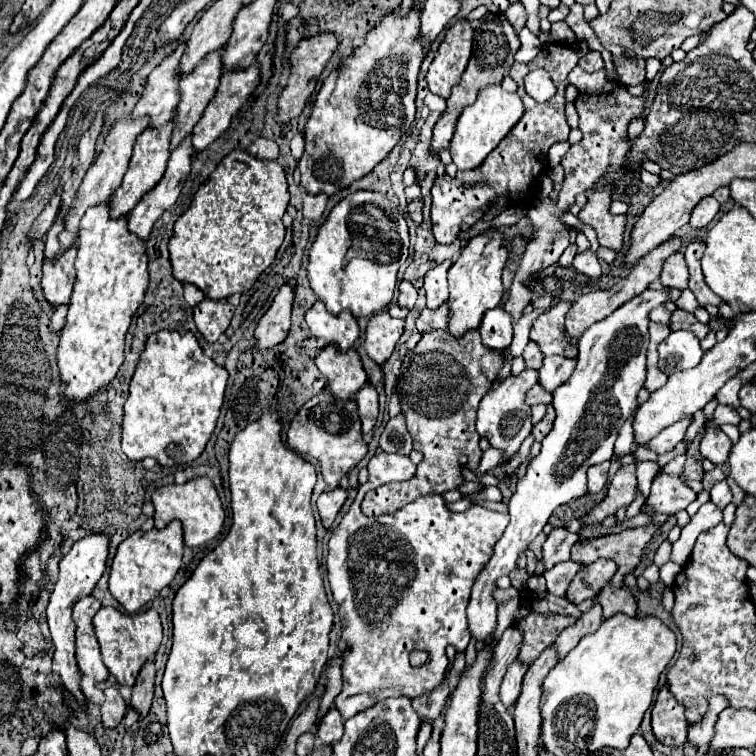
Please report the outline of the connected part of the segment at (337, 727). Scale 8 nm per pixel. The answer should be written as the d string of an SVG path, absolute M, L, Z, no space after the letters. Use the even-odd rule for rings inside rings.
M330 708L328 714L318 724L318 738L324 744L332 744L332 742L338 742L340 740L342 732L344 732L344 720L336 712L336 708Z

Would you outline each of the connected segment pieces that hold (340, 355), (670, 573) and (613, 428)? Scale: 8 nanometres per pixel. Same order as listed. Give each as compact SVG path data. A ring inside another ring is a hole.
M328 344L316 356L316 366L328 378L332 394L340 400L352 398L368 380L362 368L360 354L354 348L340 352L334 344Z
M666 564L666 566L662 566L660 568L660 580L670 588L672 584L674 584L676 580L676 576L680 573L683 566L678 564Z
M644 290L620 306L614 316L590 326L582 334L578 342L578 364L572 376L552 392L552 406L556 410L554 426L542 440L540 454L528 462L526 474L518 478L516 494L508 502L510 524L496 544L492 560L486 564L484 572L480 572L472 588L468 624L476 640L486 640L496 628L498 604L492 598L496 578L516 568L518 552L526 552L526 546L542 532L558 506L586 494L586 470L596 462L612 458L618 430L636 410L636 396L646 380L648 312L666 302L670 302L668 290Z

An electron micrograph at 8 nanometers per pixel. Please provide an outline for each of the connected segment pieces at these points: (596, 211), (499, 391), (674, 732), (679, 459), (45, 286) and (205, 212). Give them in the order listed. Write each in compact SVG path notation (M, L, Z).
M608 182L600 190L592 192L588 196L586 206L578 212L578 220L596 230L600 246L620 252L622 244L624 244L622 234L624 234L624 226L626 226L626 216L614 216L608 210L610 202L612 202L614 186L616 186L616 182Z
M524 370L518 376L508 376L502 382L494 382L492 388L488 390L488 394L480 402L476 428L478 428L478 434L490 442L492 448L504 452L500 464L508 464L514 458L514 454L518 452L524 438L530 434L530 428L532 428L530 406L526 406L524 396L534 384L536 384L536 370Z
M660 688L652 708L652 728L656 738L666 746L680 748L686 742L688 726L684 706L676 702L668 688Z
M684 454L676 456L670 464L664 466L664 474L654 478L648 506L652 506L658 512L664 512L664 514L676 514L676 512L684 510L690 502L696 500L698 494L680 480L684 460L686 460Z
M76 246L68 248L68 252L60 254L56 258L56 264L44 264L44 276L42 276L42 290L46 302L52 306L68 304L74 284L74 258L76 258Z
M234 150L216 166L210 178L198 188L190 208L176 220L170 238L172 276L180 282L198 286L210 300L222 300L232 294L246 292L256 278L272 264L282 240L282 216L288 206L288 184L284 168L272 160L258 160L244 150Z

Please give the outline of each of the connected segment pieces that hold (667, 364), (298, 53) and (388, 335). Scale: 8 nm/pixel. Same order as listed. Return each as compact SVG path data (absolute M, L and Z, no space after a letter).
M690 330L670 332L670 336L658 346L658 352L660 352L658 368L668 376L672 372L698 366L704 354L698 338Z
M320 34L320 36L312 36L312 38L304 38L298 42L298 46L292 50L290 54L290 76L288 82L282 90L282 94L278 96L278 112L276 112L276 122L290 122L292 118L300 116L300 112L304 110L304 104L308 100L308 96L312 94L318 76L322 74L326 62L332 58L334 50L338 46L338 40L334 34Z
M386 310L376 312L368 320L368 328L366 328L364 348L366 348L368 356L374 362L384 364L390 358L396 342L400 340L402 328L404 328L404 320L392 318Z

